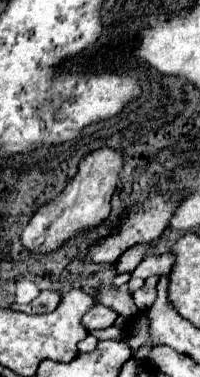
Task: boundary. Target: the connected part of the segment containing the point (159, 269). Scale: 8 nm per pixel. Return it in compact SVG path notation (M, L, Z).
M167 252L160 256L149 256L143 259L131 273L131 278L146 279L148 276L170 276L175 256Z

